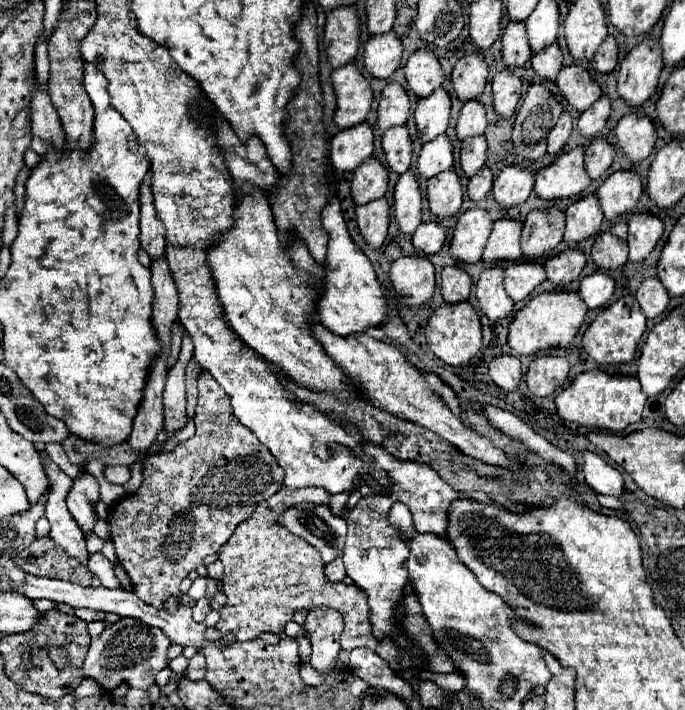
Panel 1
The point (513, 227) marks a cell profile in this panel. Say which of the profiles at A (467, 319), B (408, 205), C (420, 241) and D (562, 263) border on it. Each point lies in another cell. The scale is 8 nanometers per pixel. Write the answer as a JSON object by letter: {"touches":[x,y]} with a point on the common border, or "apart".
{"A":"apart","B":"apart","C":"apart","D":"apart"}

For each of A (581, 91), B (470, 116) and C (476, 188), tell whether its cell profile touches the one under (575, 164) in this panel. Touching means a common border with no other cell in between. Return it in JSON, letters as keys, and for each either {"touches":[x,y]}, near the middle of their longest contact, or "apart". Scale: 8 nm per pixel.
{"A":"apart","B":"apart","C":"apart"}

